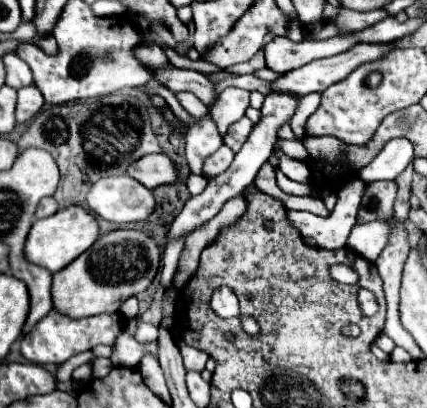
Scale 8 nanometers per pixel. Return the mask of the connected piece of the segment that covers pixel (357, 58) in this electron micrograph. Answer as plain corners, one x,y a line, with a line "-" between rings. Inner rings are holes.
359,43
355,47
351,47
349,51
345,53
339,53
339,55
333,55
333,57
327,57
327,59
317,59
309,65
303,65
299,69
293,69
285,75
281,75
277,81
271,83
271,91
277,91
277,93
293,93
293,97
305,97
309,93
323,93
329,85
345,79
355,67
359,67
361,63
367,63
367,61
375,61
375,59
381,59
385,53
389,53
393,47
389,45
367,45
367,43

